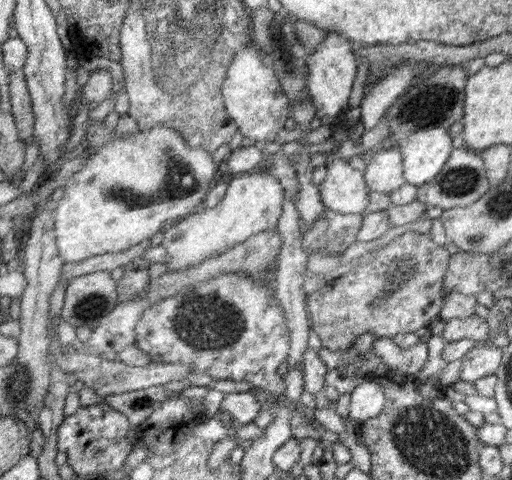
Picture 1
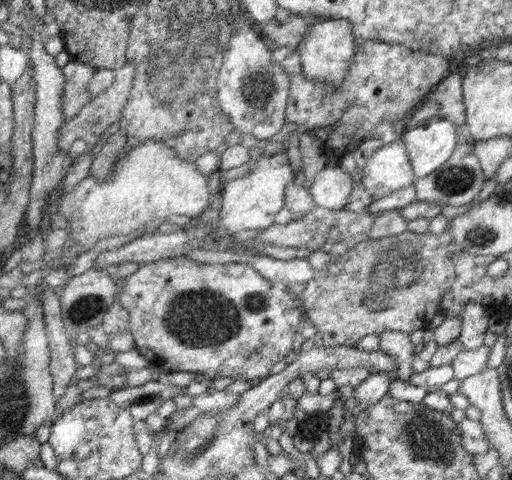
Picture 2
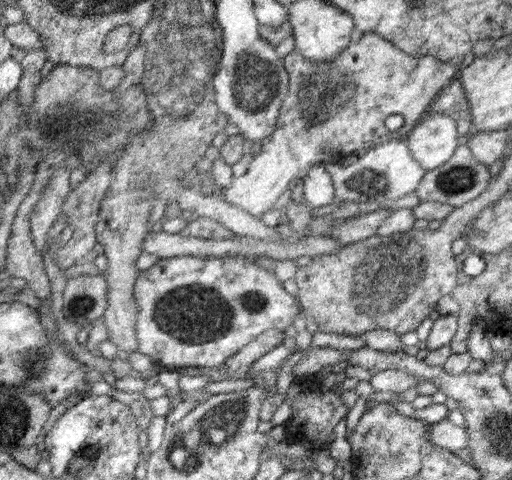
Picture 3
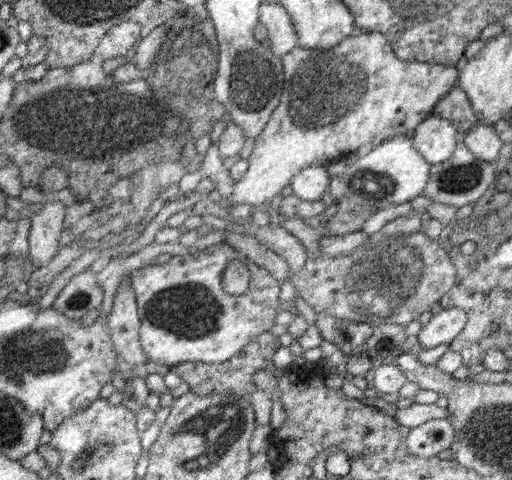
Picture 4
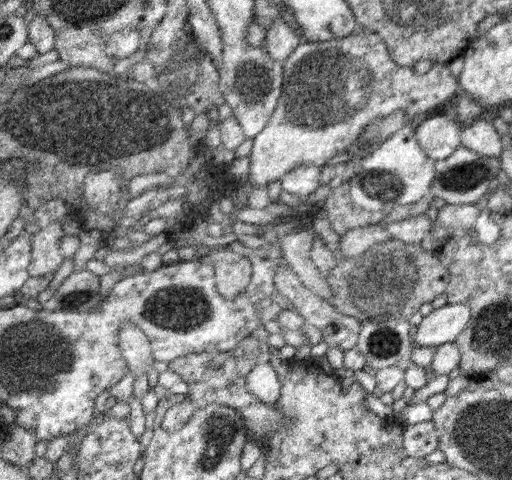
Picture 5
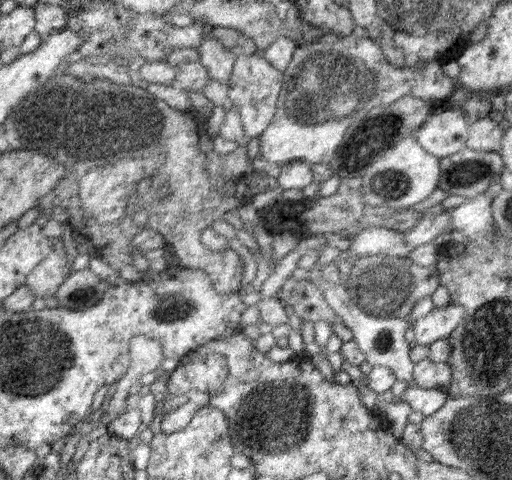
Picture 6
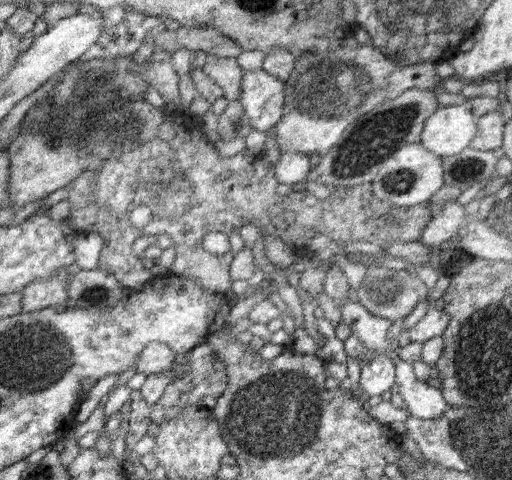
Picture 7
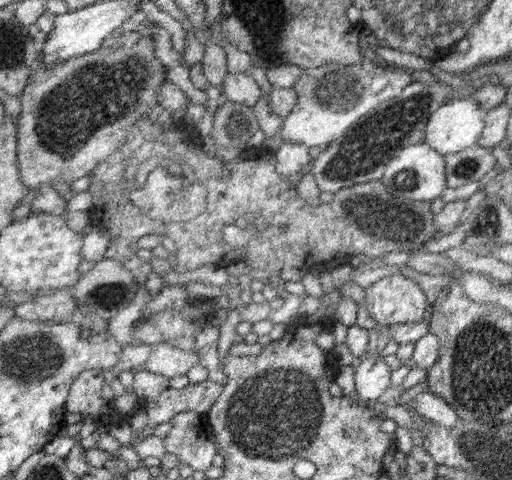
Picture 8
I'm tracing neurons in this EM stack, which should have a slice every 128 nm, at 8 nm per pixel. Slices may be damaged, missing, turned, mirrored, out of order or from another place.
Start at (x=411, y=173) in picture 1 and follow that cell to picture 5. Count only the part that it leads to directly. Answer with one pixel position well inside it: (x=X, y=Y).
(x=440, y=137)

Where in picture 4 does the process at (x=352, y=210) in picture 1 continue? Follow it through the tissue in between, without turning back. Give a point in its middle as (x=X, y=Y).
(x=310, y=185)

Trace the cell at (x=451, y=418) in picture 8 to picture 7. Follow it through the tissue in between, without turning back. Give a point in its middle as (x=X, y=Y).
(x=423, y=400)

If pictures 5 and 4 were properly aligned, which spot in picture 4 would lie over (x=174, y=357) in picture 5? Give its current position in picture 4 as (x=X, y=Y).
(x=174, y=357)

